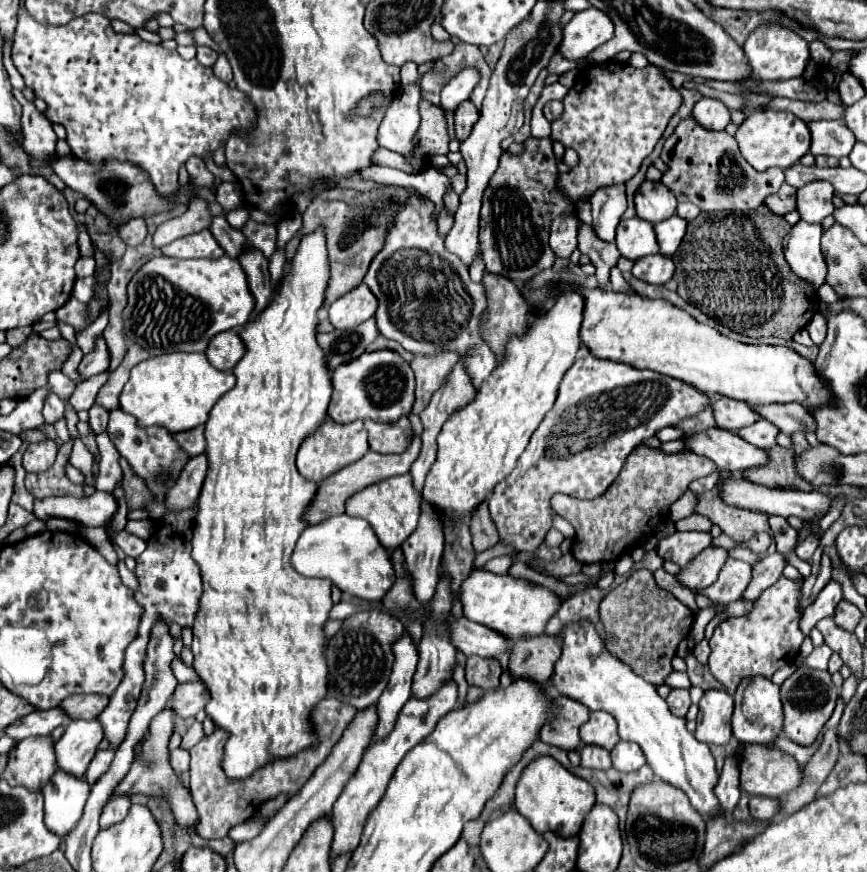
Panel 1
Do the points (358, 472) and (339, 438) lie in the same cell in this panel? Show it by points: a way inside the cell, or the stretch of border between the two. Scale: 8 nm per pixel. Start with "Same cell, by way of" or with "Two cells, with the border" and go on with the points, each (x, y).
Two cells, with the border (318, 485), (328, 476), (332, 476), (332, 474), (339, 472), (342, 468), (363, 458), (370, 450)

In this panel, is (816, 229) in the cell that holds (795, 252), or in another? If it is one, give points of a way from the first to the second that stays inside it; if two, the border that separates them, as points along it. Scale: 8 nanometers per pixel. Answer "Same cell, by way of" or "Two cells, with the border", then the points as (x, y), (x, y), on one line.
Same cell, by way of (802, 240)

